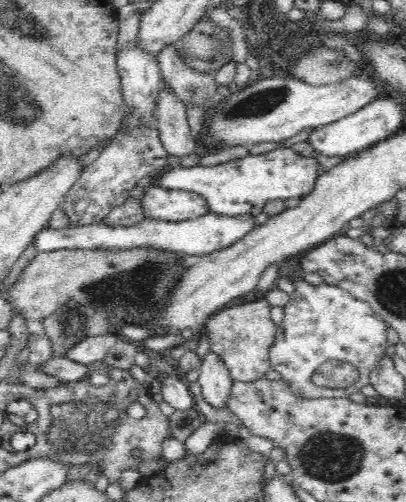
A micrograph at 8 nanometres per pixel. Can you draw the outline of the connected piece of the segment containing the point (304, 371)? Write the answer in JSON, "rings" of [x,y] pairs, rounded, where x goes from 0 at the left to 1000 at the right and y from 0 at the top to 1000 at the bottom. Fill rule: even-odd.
{"rings":[[[803,562],[781,568],[783,594],[773,596],[773,620],[749,620],[744,639],[714,639],[714,659],[685,653],[670,691],[665,691],[665,731],[675,733],[695,749],[695,757],[709,763],[719,781],[749,793],[857,793],[862,785],[887,779],[892,771],[909,765],[909,743],[931,727],[931,721],[948,709],[956,653],[948,639],[901,602],[877,596],[862,582],[837,570],[813,568]],[[828,715],[855,719],[872,727],[884,739],[884,753],[869,769],[855,773],[813,773],[778,769],[768,757],[768,745],[793,723]]]}

